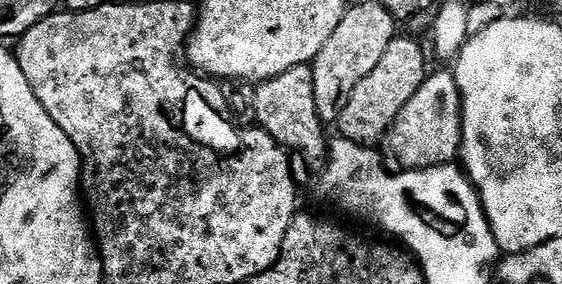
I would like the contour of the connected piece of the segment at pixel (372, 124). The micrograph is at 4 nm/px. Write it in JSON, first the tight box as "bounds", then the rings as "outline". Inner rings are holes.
{"bounds":[337,37,428,145],"outline":[[[397,37],[389,41],[389,49],[385,49],[381,61],[377,61],[377,69],[373,69],[373,73],[369,73],[369,77],[365,77],[365,81],[361,81],[357,89],[353,89],[345,109],[341,109],[337,124],[338,134],[349,141],[364,145],[375,145],[379,138],[380,142],[391,130],[401,109],[421,89],[428,74],[427,59],[417,40]]]}

